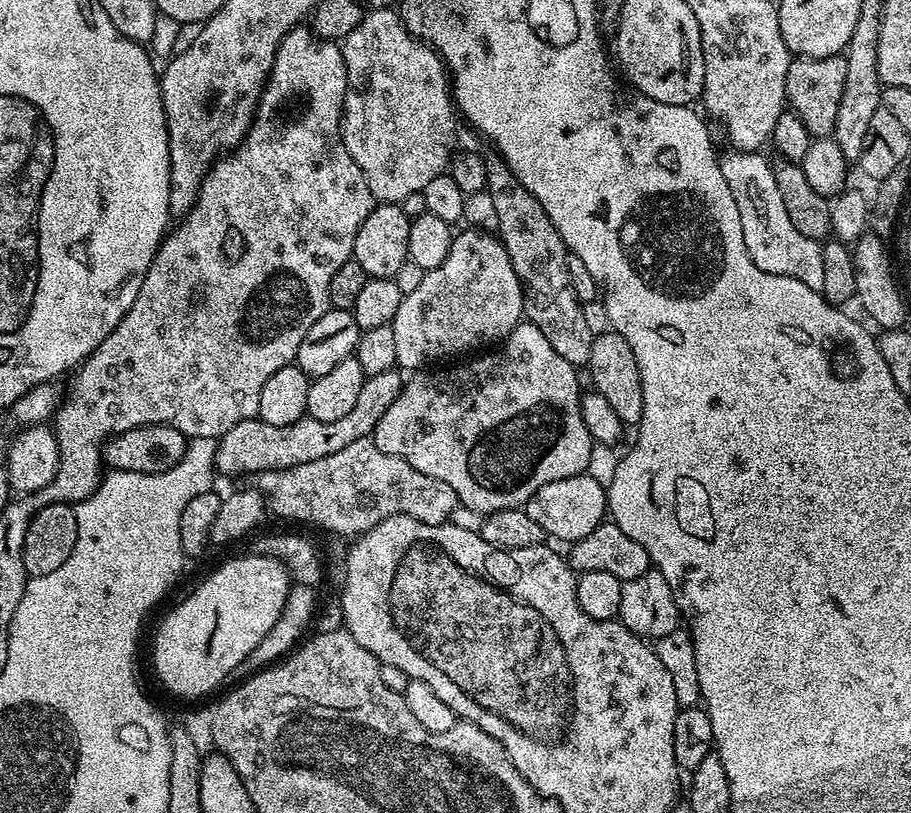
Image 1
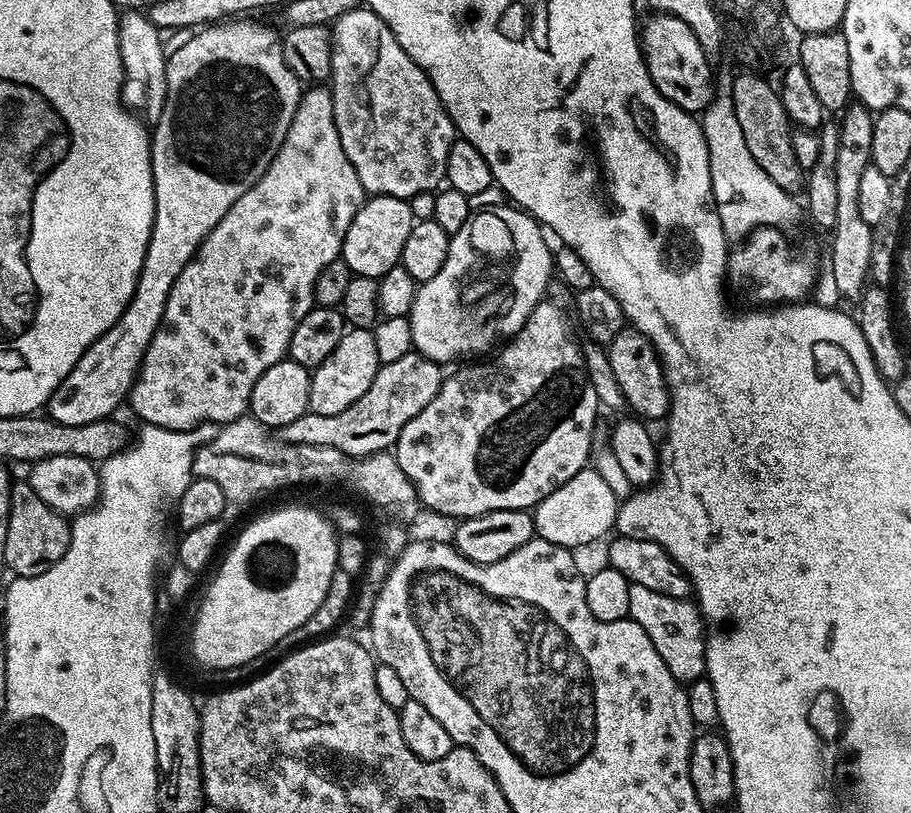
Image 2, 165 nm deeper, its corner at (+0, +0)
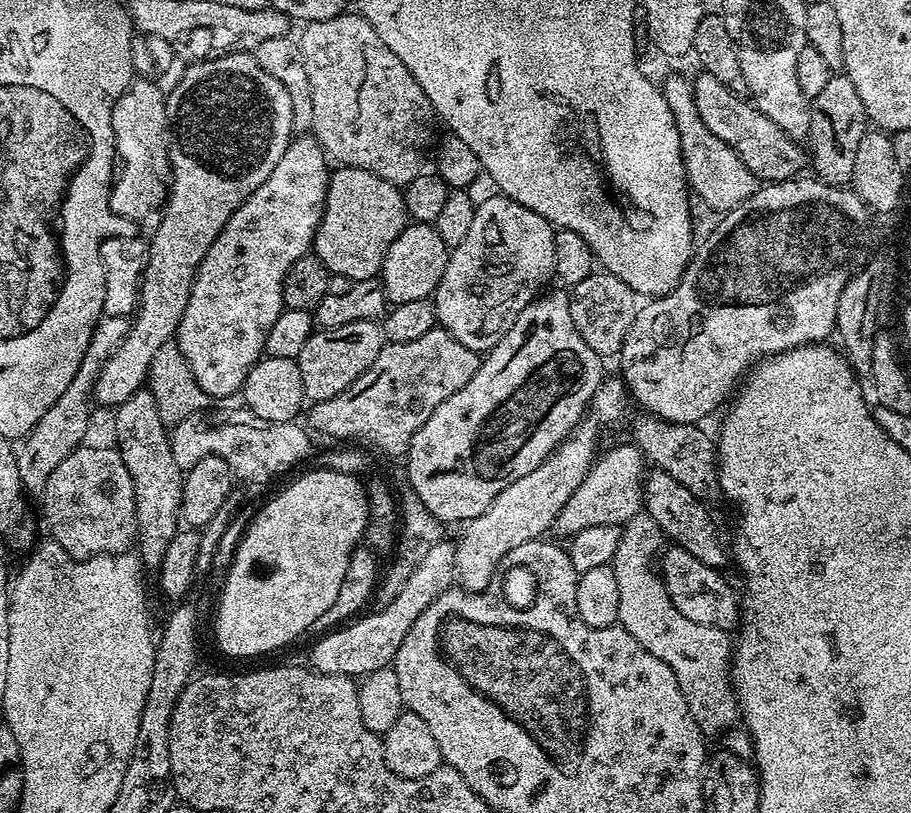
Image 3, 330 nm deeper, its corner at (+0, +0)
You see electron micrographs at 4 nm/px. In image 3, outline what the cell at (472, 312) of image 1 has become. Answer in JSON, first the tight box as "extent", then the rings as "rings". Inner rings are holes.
{"extent":[434,194,554,354],"rings":[[[503,194],[495,195],[477,203],[470,234],[462,238],[459,246],[451,249],[448,265],[434,293],[439,327],[447,330],[462,346],[477,354],[487,353],[506,333],[516,327],[518,314],[526,310],[526,306],[545,287],[543,284],[548,279],[551,281],[554,276],[553,225],[517,200],[509,200]]]}

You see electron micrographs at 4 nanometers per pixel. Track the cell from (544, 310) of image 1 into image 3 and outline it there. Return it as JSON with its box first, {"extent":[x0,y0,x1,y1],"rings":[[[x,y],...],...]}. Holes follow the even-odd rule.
{"extent":[632,414,721,502],"rings":[[[640,414],[632,424],[632,436],[636,439],[633,440],[635,447],[640,449],[640,455],[649,465],[682,482],[682,486],[686,486],[686,490],[700,501],[709,502],[721,495],[718,448],[713,437],[711,440],[702,429],[694,424],[675,424],[660,416]]]}

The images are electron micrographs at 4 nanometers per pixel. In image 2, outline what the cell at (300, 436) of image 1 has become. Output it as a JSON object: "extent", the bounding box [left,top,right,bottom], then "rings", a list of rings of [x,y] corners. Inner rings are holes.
{"extent":[279,350,444,458],"rings":[[[413,350],[398,358],[398,362],[381,364],[374,374],[374,382],[370,382],[370,390],[366,390],[366,394],[362,394],[354,406],[346,406],[342,414],[306,411],[302,418],[294,418],[290,426],[279,429],[279,439],[285,444],[333,448],[357,458],[375,452],[387,452],[402,434],[402,426],[406,426],[410,418],[422,414],[422,410],[430,406],[444,377],[441,365]]]}

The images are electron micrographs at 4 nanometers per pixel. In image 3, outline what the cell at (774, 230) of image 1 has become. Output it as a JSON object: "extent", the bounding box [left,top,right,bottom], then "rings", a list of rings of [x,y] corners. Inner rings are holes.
{"extent":[662,76,758,212],"rings":[[[668,76],[662,83],[662,91],[670,110],[680,138],[680,153],[684,159],[684,175],[691,191],[704,199],[708,208],[724,212],[727,208],[739,209],[743,200],[747,200],[758,188],[758,177],[742,162],[740,153],[733,145],[720,140],[702,122],[698,106],[692,97],[692,85],[680,76]]]}

